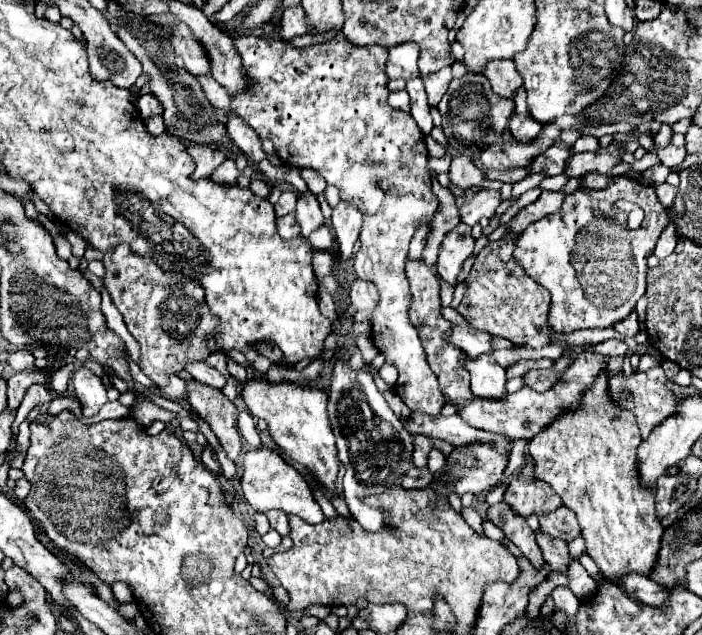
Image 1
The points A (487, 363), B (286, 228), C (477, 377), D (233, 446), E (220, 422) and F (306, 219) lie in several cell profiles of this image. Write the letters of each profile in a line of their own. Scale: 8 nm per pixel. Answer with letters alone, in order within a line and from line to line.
A C
B
D E
F

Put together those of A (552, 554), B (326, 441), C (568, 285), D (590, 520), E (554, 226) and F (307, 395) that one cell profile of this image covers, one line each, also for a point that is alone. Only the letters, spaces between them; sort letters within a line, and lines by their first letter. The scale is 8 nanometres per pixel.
A
B F
C E
D

